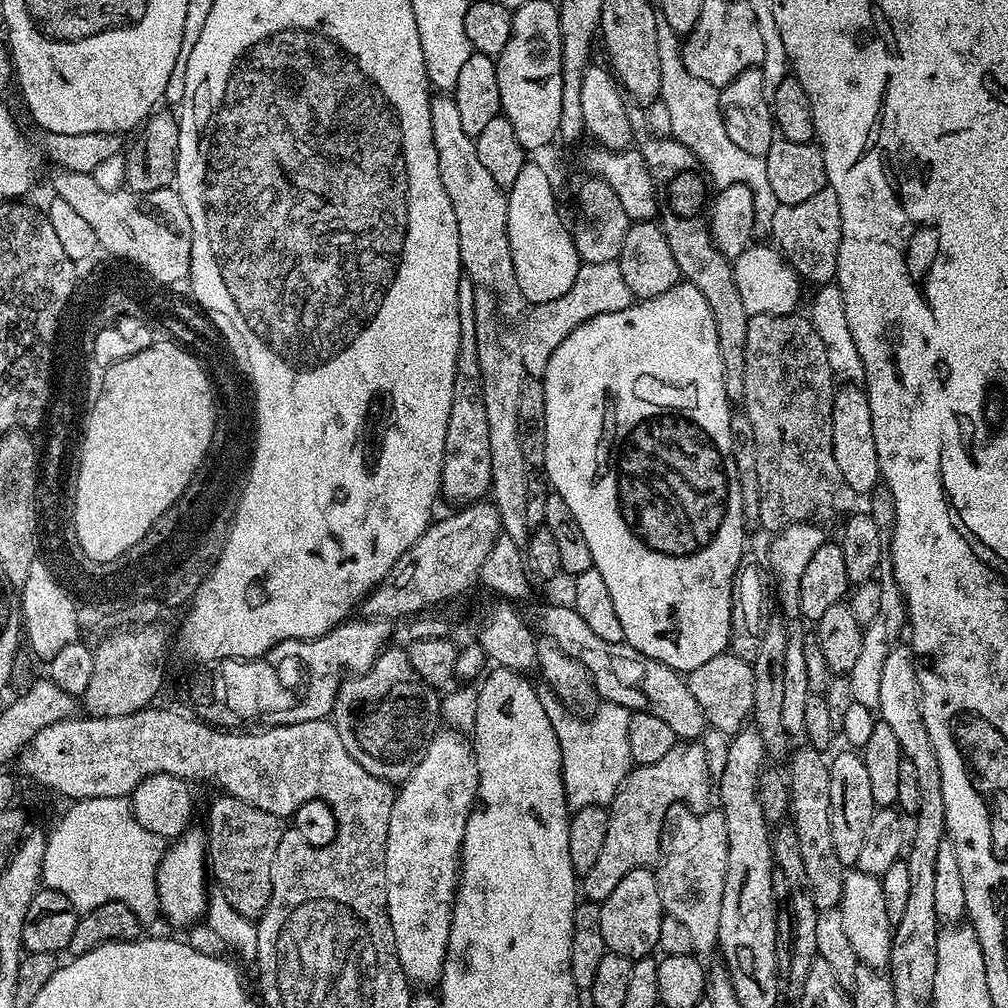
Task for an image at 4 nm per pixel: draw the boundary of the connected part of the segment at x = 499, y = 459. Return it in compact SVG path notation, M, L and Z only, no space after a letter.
M436 94L430 102L430 124L432 126L432 150L438 154L440 184L446 186L448 203L456 219L456 254L463 275L470 278L474 286L474 334L476 335L476 357L480 367L482 398L486 406L486 426L490 426L490 474L492 487L490 502L498 510L503 535L514 538L521 546L527 545L530 530L526 526L526 486L530 479L530 465L522 454L522 441L518 439L518 406L520 405L522 382L529 376L522 363L522 330L528 317L528 299L518 286L518 274L514 274L514 258L510 254L508 237L508 197L505 189L494 182L494 177L478 158L476 141L466 134L455 99L448 94Z

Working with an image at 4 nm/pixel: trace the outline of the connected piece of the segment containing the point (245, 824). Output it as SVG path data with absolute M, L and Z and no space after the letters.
M227 794L220 797L208 808L208 836L206 832L206 864L212 867L211 879L220 883L219 891L227 902L234 906L238 913L255 921L266 910L272 893L270 870L274 866L274 850L278 850L278 842L282 842L285 821L274 814L266 814L266 810L258 810L258 806L250 806L250 802L242 802Z

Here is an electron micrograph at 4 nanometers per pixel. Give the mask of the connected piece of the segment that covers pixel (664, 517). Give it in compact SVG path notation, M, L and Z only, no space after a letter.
M681 282L670 290L666 290L666 294L658 294L658 298L633 302L626 310L598 314L587 320L582 326L578 326L578 330L571 332L566 338L566 342L562 342L562 346L558 346L558 350L554 350L554 354L546 366L546 374L542 379L546 394L546 442L544 443L544 463L542 465L542 471L545 473L543 472L543 475L546 477L551 491L565 500L566 506L570 506L570 510L574 514L574 519L578 521L578 526L582 526L582 534L586 537L586 543L590 545L592 566L598 570L598 574L602 574L602 578L610 590L610 598L614 598L614 611L618 614L618 619L622 621L626 643L681 674L693 672L695 668L702 666L702 662L710 662L710 658L725 655L726 649L729 647L728 639L732 625L732 584L736 580L740 559L746 555L746 548L744 548L746 525L742 514L742 486L738 486L738 466L734 466L734 450L730 450L730 418L733 409L730 407L730 401L726 394L726 386L722 382L722 358L718 354L718 330L714 330L714 314L710 314L710 306L706 306L706 298L702 298L702 294L698 294L694 285Z

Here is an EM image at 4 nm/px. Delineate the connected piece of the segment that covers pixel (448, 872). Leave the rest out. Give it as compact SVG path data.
M440 730L432 737L430 746L424 751L424 756L414 766L414 770L399 785L396 801L390 810L390 826L386 834L386 906L390 914L390 930L394 930L394 946L398 954L398 962L402 962L402 970L408 975L409 981L416 984L439 985L442 966L446 958L446 950L450 942L450 922L452 921L452 904L456 901L456 886L460 883L460 847L466 834L466 822L470 818L476 803L478 790L478 766L476 755L472 753L472 745L461 733L453 730Z

